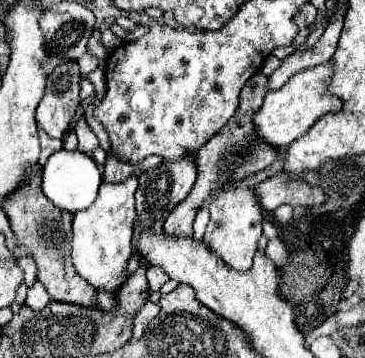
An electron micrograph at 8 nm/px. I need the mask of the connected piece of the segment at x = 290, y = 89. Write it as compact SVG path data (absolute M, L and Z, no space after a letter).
M332 62L322 64L318 68L310 68L306 72L298 72L294 78L290 78L284 88L276 90L276 92L268 92L264 98L262 108L254 114L252 124L254 124L254 132L258 138L264 140L264 144L282 150L286 148L290 142L298 140L298 136L304 136L306 130L324 114L340 110L342 102L334 96L328 94L326 86L330 82L332 76Z

